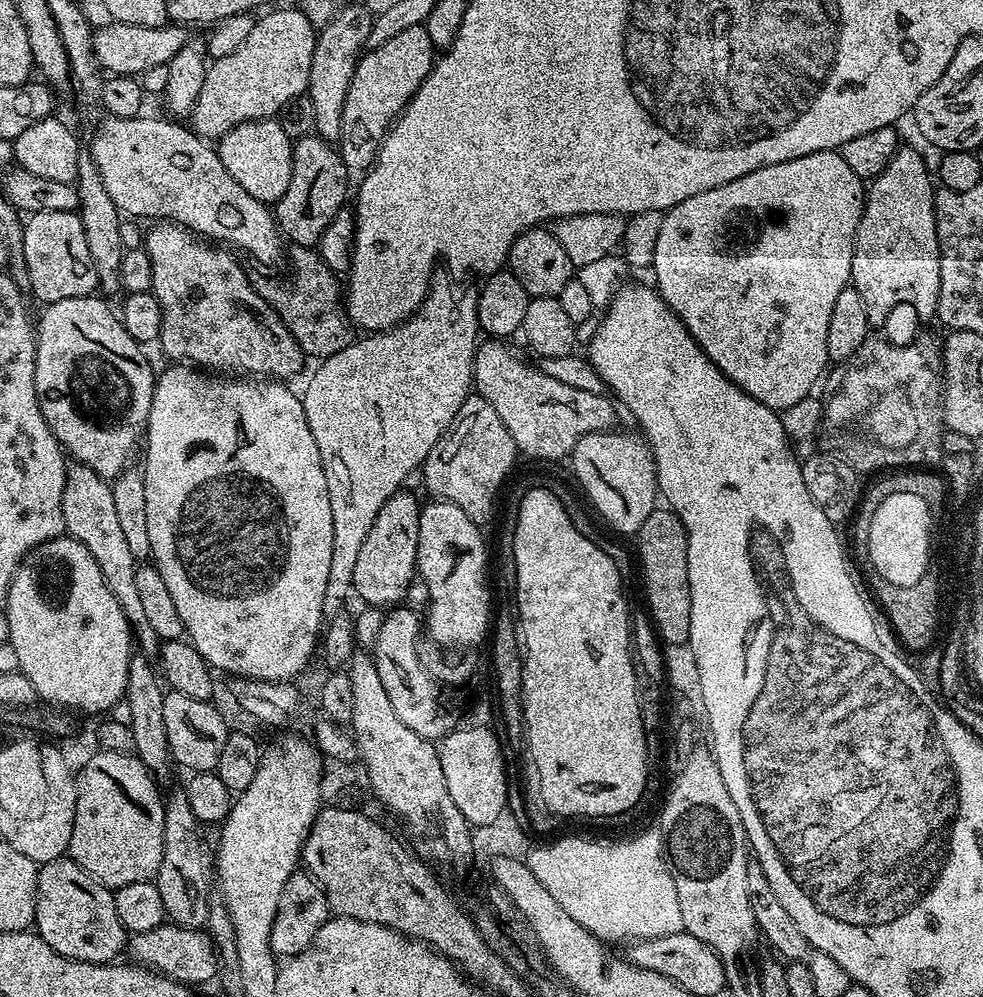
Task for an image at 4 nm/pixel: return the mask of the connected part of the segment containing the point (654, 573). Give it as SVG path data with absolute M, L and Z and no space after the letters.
M657 506L642 522L634 540L640 547L638 568L644 571L644 596L648 599L646 612L651 619L655 634L665 645L686 644L690 638L690 574L688 573L688 531L678 514L667 506Z

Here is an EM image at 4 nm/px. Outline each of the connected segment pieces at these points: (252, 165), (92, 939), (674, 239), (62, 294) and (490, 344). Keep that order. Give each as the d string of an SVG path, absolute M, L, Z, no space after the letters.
M279 119L251 120L234 126L225 136L219 137L218 151L222 158L222 166L230 170L230 178L258 198L258 202L269 206L286 194L286 186L290 186L290 170L292 169L293 137L282 130Z
M70 858L39 865L36 883L35 931L58 954L78 962L110 964L126 948L126 933L114 910L114 892Z
M833 150L830 152L806 154L802 158L790 158L790 162L778 162L774 166L759 168L742 178L734 178L734 182L726 182L726 186L714 186L714 190L706 190L702 194L694 194L694 198L686 198L686 202L678 202L678 206L674 206L664 213L662 230L658 230L658 246L654 246L654 262L650 269L651 275L656 275L656 281L654 281L656 291L668 303L670 310L674 310L674 314L684 323L686 330L690 330L694 342L698 342L698 346L708 355L710 362L714 362L714 366L718 366L718 370L722 370L722 374L726 374L726 378L730 378L746 394L750 394L750 398L762 402L762 406L783 410L794 406L794 402L802 402L802 398L806 398L813 391L812 387L816 383L816 387L821 383L822 377L829 367L830 361L828 359L828 351L826 350L826 329L830 326L830 313L834 311L834 301L838 299L838 294L842 294L844 288L849 287L852 279L852 255L854 254L854 246L856 245L858 222L864 213L865 195L865 181L860 180L858 174L854 174L854 170L850 170L850 166L846 166L846 162L840 157L839 151Z
M33 212L23 221L23 230L22 254L29 276L29 289L41 300L41 305L62 302L62 298L91 296L97 291L94 262L86 247L86 230L82 230L82 222L76 212Z
M488 338L477 347L476 361L472 364L472 378L475 391L502 418L502 426L510 430L510 438L514 438L517 453L533 456L536 460L560 460L571 457L574 446L586 434L606 432L613 427L616 420L617 405L607 395L589 394L587 390L577 390L575 386L566 386L566 382L558 382L558 378L550 378L535 363L527 364L512 348L507 348L500 338Z

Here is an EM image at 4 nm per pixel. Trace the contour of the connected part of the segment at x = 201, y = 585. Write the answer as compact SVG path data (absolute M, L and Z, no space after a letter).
M176 362L168 367L172 368L166 369L164 373L161 371L156 377L154 398L150 402L146 443L142 448L142 456L144 452L142 471L146 482L146 530L150 534L151 559L162 574L162 582L166 582L166 586L170 589L170 595L174 597L174 607L178 610L178 618L182 618L187 639L198 650L198 654L202 654L205 665L209 669L215 670L217 668L220 672L228 672L229 677L245 676L259 680L295 681L297 679L295 676L307 666L312 652L314 656L314 651L318 646L318 637L321 635L322 625L326 620L322 610L322 598L326 594L326 577L330 575L330 550L334 546L334 518L330 514L330 494L326 490L326 474L322 474L322 458L318 458L318 446L314 442L314 434L310 434L310 422L306 422L303 399L297 393L295 396L288 389L287 383L271 378L233 378L228 374L209 374L199 367L189 366L184 362Z

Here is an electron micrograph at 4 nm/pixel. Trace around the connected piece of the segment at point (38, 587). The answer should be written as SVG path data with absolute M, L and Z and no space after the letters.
M61 534L55 536L52 540L47 540L45 544L39 544L33 548L27 556L24 557L24 563L20 565L20 569L12 575L12 581L8 587L8 599L6 601L6 615L8 618L8 643L14 646L14 650L18 650L18 666L22 674L26 674L26 678L30 678L30 682L34 685L37 697L41 701L47 702L52 706L59 706L64 710L73 710L77 708L80 712L104 712L100 714L108 714L112 707L123 701L124 691L126 690L126 678L128 677L128 667L134 655L134 637L133 630L128 625L128 620L120 609L118 602L115 600L114 594L107 588L104 581L102 570L98 568L98 562L94 560L90 550L80 541L76 541L72 536Z

